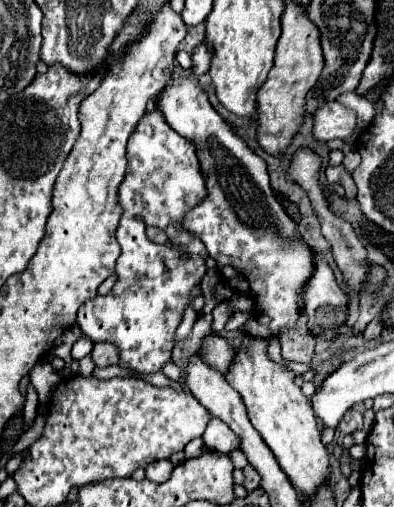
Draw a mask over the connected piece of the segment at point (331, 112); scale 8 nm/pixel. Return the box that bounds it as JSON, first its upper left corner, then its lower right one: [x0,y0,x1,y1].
[312,100,356,142]

